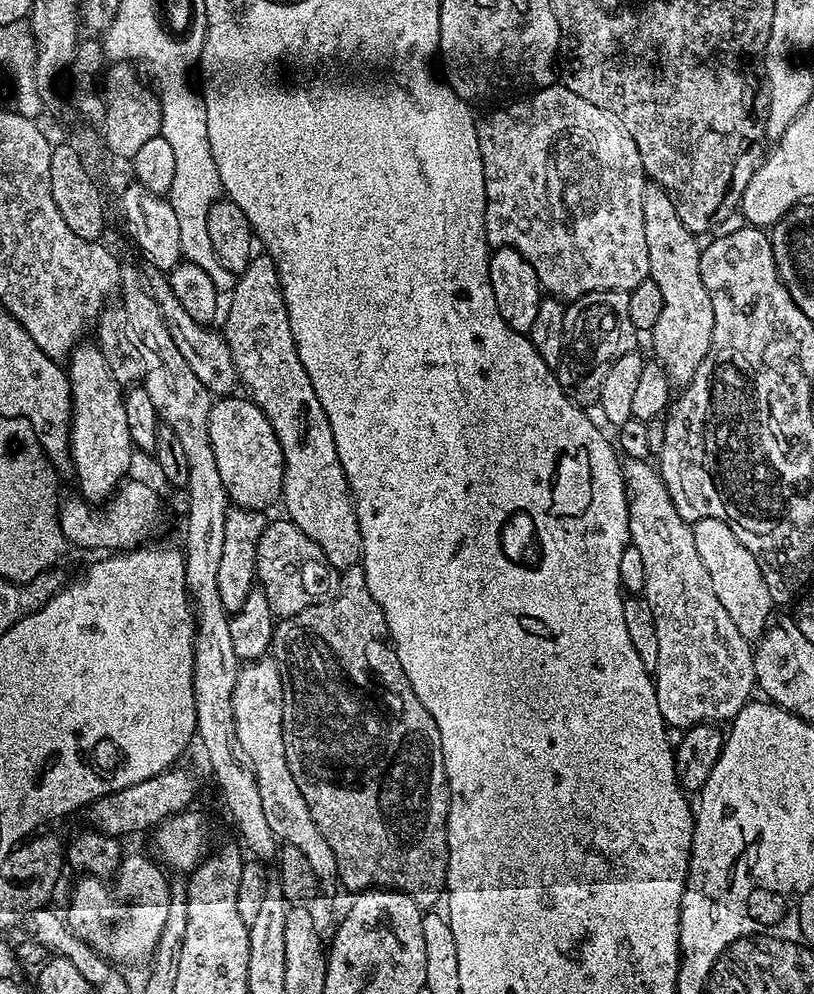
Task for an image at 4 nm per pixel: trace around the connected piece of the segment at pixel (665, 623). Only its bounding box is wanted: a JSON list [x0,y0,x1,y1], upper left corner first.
[622,459,757,729]

